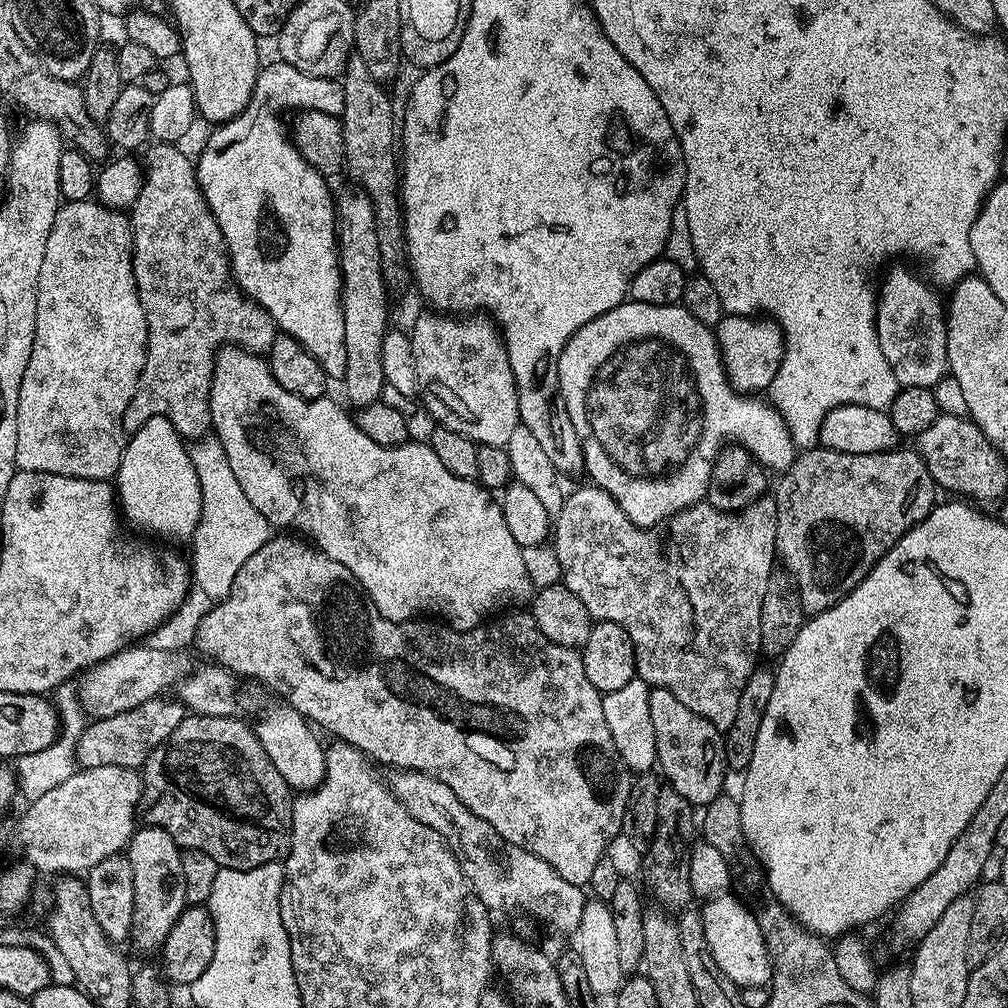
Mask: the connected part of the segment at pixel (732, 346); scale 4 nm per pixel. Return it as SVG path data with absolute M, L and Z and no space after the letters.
M729 316L715 325L716 343L723 358L728 381L741 394L767 391L784 361L784 333L771 317Z

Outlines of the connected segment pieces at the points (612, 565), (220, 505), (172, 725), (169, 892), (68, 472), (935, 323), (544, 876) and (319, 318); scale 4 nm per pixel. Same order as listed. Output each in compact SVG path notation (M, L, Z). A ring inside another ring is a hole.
M595 486L580 488L577 492L569 491L564 498L564 504L554 516L554 540L556 536L556 560L560 563L559 579L578 598L582 598L582 606L597 621L605 620L614 622L630 634L630 642L636 651L636 674L639 679L645 680L652 688L665 688L678 698L678 702L690 706L694 714L702 714L714 725L720 733L724 733L734 722L738 714L738 701L742 699L742 690L750 678L750 674L757 667L756 656L761 655L760 650L760 607L762 598L766 594L766 582L772 577L774 565L777 563L776 554L776 523L778 522L778 510L775 499L765 494L759 500L755 500L750 506L746 506L740 512L723 512L714 505L701 502L691 504L689 508L683 508L676 512L662 524L654 528L639 528L606 494L606 490Z
M209 434L195 441L196 445L188 448L190 462L194 464L194 474L198 474L198 486L202 486L202 514L196 527L196 534L191 539L192 564L190 563L190 576L200 587L204 596L209 596L209 601L219 602L225 600L234 586L234 578L238 578L238 570L246 563L246 558L251 558L266 542L271 540L274 529L262 514L258 514L254 502L246 498L242 486L238 486L238 478L234 478L234 470L230 470L230 461L226 459L226 450L222 450L222 442L215 435Z
M157 698L150 702L142 702L142 706L134 706L134 710L126 710L122 714L114 714L105 720L92 720L85 723L80 741L76 744L76 762L81 769L96 768L102 770L106 766L122 766L123 768L139 769L146 762L146 758L178 730L178 726L184 720L186 709L179 699L164 700L168 698Z
M140 826L128 839L126 855L130 862L130 874L134 876L134 916L132 918L132 935L130 944L140 952L159 953L166 942L166 934L170 934L170 926L178 922L186 907L186 882L182 875L182 862L180 861L181 849L161 828Z
M92 198L61 203L58 214L54 218L54 226L50 230L50 238L46 238L46 255L42 257L42 274L38 274L34 346L30 350L30 363L26 366L26 374L22 374L22 391L18 393L17 469L21 472L62 474L63 476L82 480L111 481L120 465L120 459L124 453L124 445L126 443L124 430L126 406L130 406L130 398L134 398L134 390L138 386L138 378L142 374L144 363L146 362L147 349L148 323L146 322L144 307L138 298L138 290L134 282L132 225L129 217L123 211L115 208L106 208Z
M889 267L888 273L884 276L884 281L881 282L880 288L878 284L878 299L876 302L876 333L878 334L878 340L882 346L882 354L886 358L886 362L890 362L890 370L894 370L894 378L900 385L905 388L930 388L935 389L935 386L943 376L949 375L948 371L948 351L946 350L946 334L948 333L948 326L946 323L946 304L940 296L935 287L923 275L919 276L916 272L911 272L908 268L892 268Z
M403 770L393 771L391 775L390 787L394 798L398 798L398 802L402 802L402 806L406 806L406 810L410 810L410 814L414 814L418 822L422 822L422 826L430 826L430 830L442 837L454 854L462 874L468 879L468 885L487 908L521 908L526 915L541 920L546 927L553 928L556 932L575 933L582 922L582 910L586 899L585 889L581 885L566 882L566 878L562 878L562 874L558 874L558 870L554 870L550 862L542 862L542 858L530 854L530 850L522 850L506 842L506 838L502 838L502 834L498 834L494 826L490 826L490 822L482 822L482 818L478 818L478 814L470 811L458 798L458 794L454 794L454 790L450 790L450 786L446 786L438 778L429 776L426 772Z
M279 66L280 68L261 67L258 78L256 79L256 87L259 89L250 98L247 110L240 116L236 116L233 120L213 127L212 133L208 136L208 141L204 144L204 149L200 152L200 161L195 161L196 181L200 183L200 193L204 195L204 201L208 204L208 209L214 214L214 218L218 222L218 226L224 235L224 241L228 247L228 263L232 266L232 278L236 285L240 287L241 292L248 297L249 300L260 304L274 321L277 329L283 335L294 337L307 352L315 358L322 366L322 370L329 378L342 378L346 374L346 326L342 322L342 306L340 305L340 254L336 250L336 206L334 203L334 192L328 189L329 181L321 176L318 170L314 170L314 166L310 166L310 162L306 162L306 158L302 158L302 154L298 154L296 145L286 135L286 128L280 125L280 120L276 115L284 112L287 108L292 108L296 104L296 100L292 97L293 90L302 82L302 72L297 68L289 68L287 66ZM268 88L276 88L276 96Z

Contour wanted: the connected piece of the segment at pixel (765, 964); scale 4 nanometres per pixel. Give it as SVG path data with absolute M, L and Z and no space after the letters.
M736 894L713 896L702 908L706 942L718 969L741 988L765 986L772 979L772 958L754 914Z

